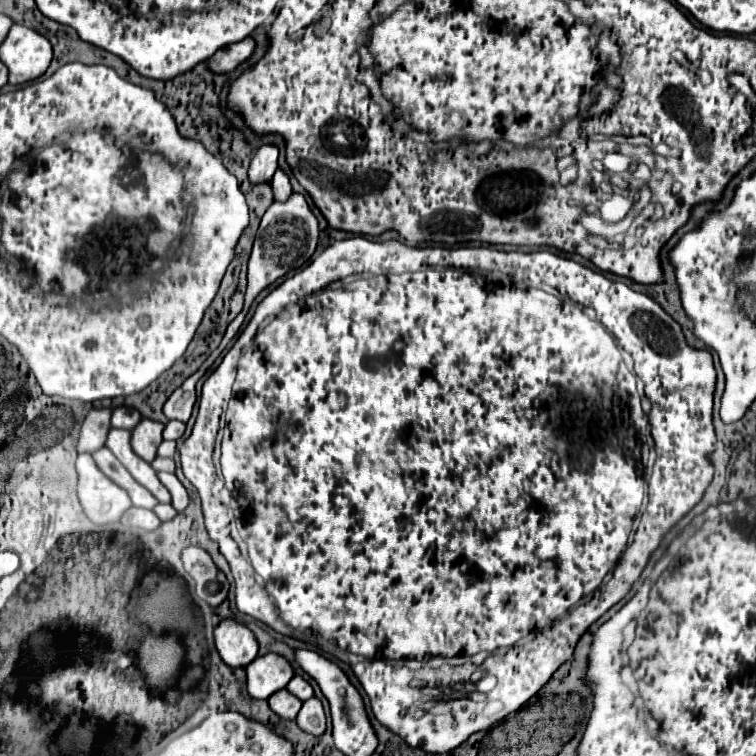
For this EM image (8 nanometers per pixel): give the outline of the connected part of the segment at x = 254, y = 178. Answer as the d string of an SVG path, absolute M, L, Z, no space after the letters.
M267 144L261 146L255 154L255 158L251 160L249 166L249 182L251 184L265 184L271 182L273 174L277 170L277 148Z

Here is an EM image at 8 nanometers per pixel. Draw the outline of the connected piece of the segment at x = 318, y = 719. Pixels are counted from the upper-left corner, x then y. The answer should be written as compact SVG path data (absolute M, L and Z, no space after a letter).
M315 696L303 702L303 708L299 710L295 720L301 730L305 730L313 736L321 736L325 732L325 712L323 712L321 702Z

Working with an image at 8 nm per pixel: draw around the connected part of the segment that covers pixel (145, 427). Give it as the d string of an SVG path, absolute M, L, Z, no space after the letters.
M143 418L143 420L135 426L135 430L131 432L131 434L133 434L133 438L131 438L133 452L135 452L137 456L141 456L145 462L153 462L153 458L157 456L157 448L159 448L159 444L163 442L161 432L163 432L163 424L161 424L161 422Z

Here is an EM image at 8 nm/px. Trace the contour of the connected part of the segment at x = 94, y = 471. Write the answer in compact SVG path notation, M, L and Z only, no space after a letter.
M79 454L77 472L79 500L91 522L95 524L119 522L121 516L133 506L129 494L97 468L93 456Z

